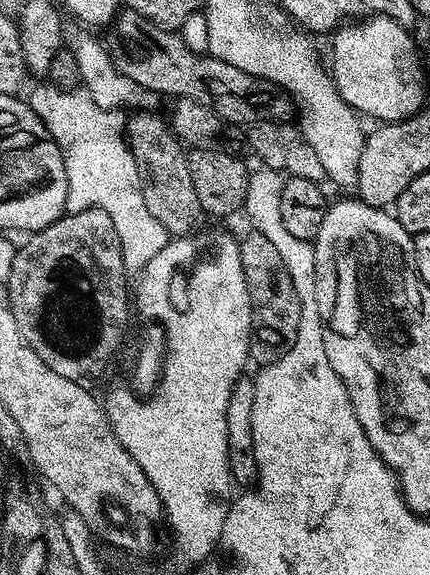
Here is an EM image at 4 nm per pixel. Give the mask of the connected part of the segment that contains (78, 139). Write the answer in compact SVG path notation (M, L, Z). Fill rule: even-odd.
M42 82L39 88L29 89L28 103L30 109L46 124L50 137L58 143L58 149L64 158L64 170L68 174L68 198L66 212L79 212L89 208L104 210L112 218L116 226L116 234L120 234L120 246L131 269L146 268L148 262L164 250L164 246L172 238L164 226L156 218L152 218L152 210L144 203L142 179L136 170L136 162L132 158L130 148L126 144L124 129L126 116L121 111L101 108L92 102L90 93L85 90L67 90L57 88L49 82Z

